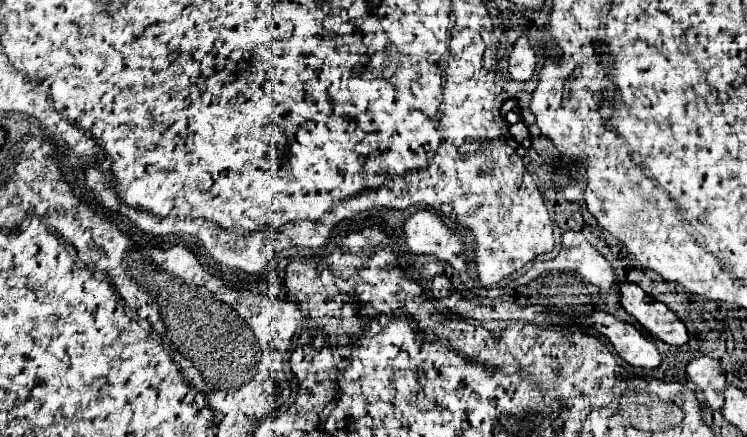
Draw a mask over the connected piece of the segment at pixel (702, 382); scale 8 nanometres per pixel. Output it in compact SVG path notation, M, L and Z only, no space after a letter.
M698 357L688 363L686 373L690 381L698 387L704 401L712 409L722 409L724 405L724 389L726 389L726 375L716 359Z

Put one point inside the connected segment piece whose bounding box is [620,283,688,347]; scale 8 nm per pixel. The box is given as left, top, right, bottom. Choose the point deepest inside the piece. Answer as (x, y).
(655, 317)

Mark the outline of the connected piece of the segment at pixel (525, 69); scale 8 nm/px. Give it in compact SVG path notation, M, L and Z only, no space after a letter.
M522 35L510 53L510 69L508 71L510 71L512 79L530 81L530 77L534 75L536 63L538 63L538 55L536 55L534 47L530 45L528 35Z

